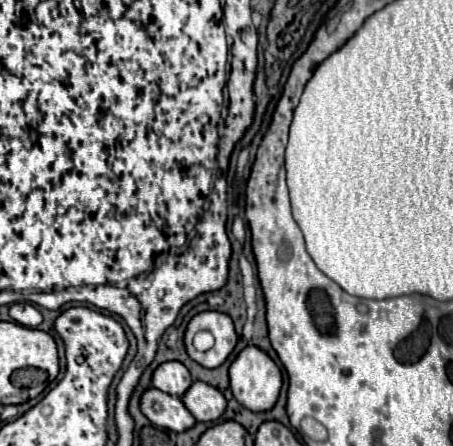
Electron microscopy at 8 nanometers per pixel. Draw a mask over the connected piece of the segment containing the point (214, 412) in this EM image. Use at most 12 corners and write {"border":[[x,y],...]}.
{"border":[[194,381],[180,399],[196,421],[216,421],[224,395]]}

